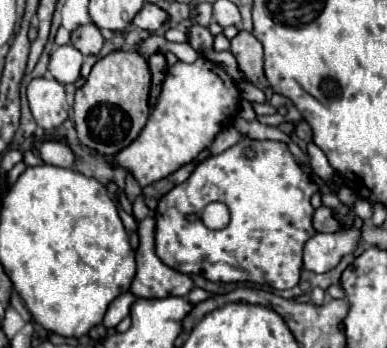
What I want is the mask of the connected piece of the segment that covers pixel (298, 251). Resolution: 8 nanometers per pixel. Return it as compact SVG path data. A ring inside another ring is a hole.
M244 136L238 144L224 150L222 154L202 160L186 182L174 186L158 202L156 254L170 268L184 274L200 274L212 282L254 282L270 286L274 290L294 288L300 280L302 248L306 240L310 240L316 234L312 226L314 208L310 204L314 192L318 192L318 184L302 172L286 142L252 140ZM246 146L252 146L256 150L256 158L250 160L244 156ZM210 202L222 202L228 206L230 222L226 228L210 230L204 226L200 212Z

